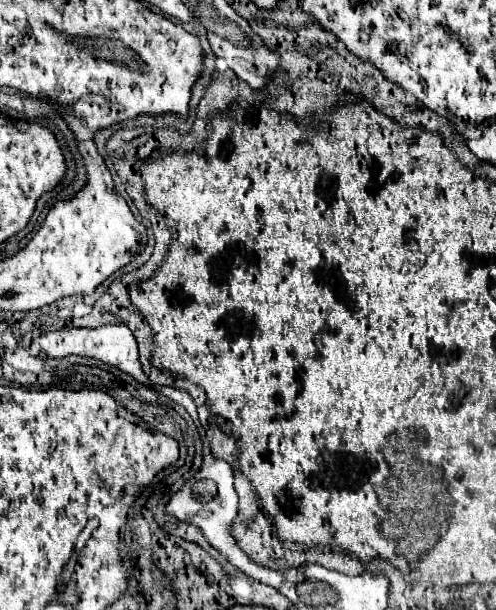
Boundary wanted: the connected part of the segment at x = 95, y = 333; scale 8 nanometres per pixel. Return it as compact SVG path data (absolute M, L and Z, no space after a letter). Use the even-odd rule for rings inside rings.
M117 324L117 326L101 326L101 328L71 328L71 330L55 330L55 332L45 332L37 338L37 344L47 358L65 358L71 354L77 356L87 356L87 358L97 358L105 364L117 366L121 372L133 376L137 382L147 384L147 376L143 374L139 366L139 352L137 352L137 342L127 330L127 326Z

